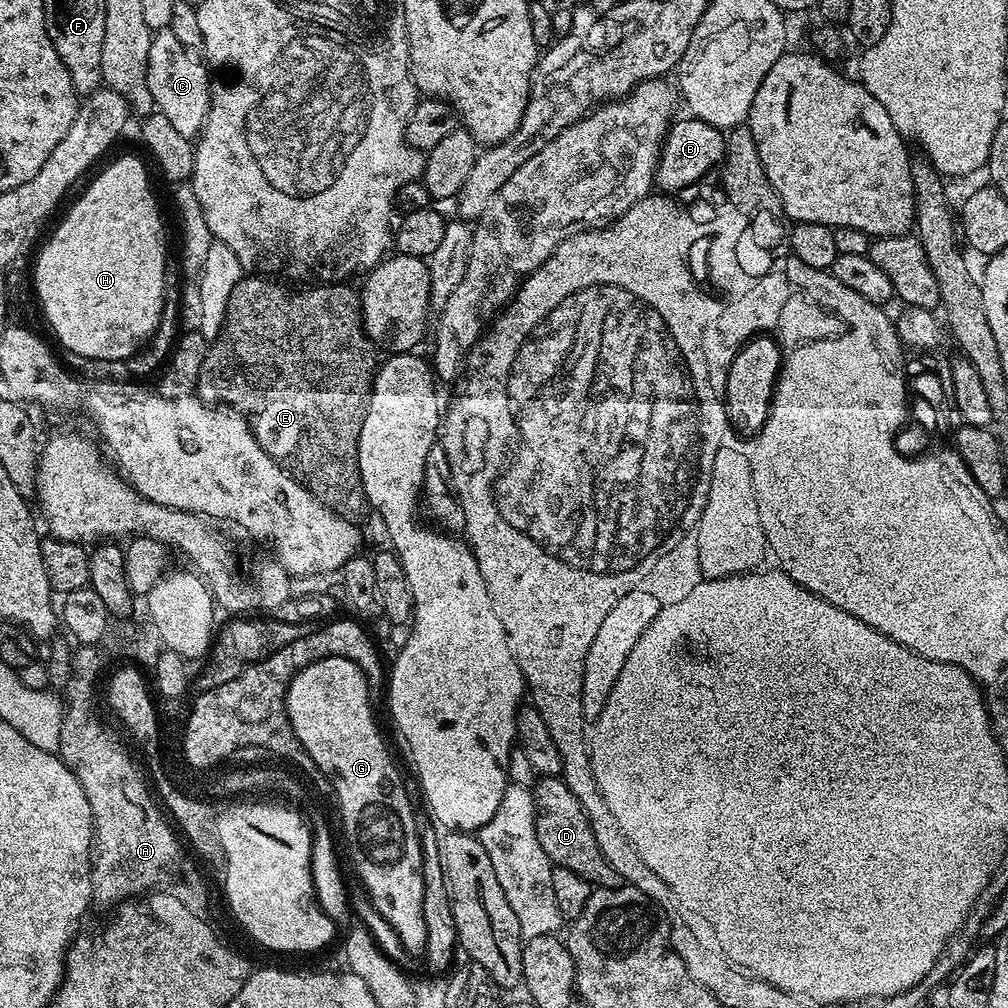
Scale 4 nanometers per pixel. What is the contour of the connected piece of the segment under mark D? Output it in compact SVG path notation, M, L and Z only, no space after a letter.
M540 776L532 788L532 797L536 803L536 829L538 842L542 850L552 860L557 868L574 870L578 878L586 878L586 882L593 888L619 888L622 881L620 875L610 866L602 850L598 848L598 841L594 838L594 830L590 830L590 822L574 794L566 786L566 782L559 776Z

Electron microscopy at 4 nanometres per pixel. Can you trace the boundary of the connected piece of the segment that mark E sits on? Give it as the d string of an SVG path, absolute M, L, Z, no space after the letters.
M312 282L307 286L293 286L292 314L276 314L276 318L280 318L280 342L258 344L254 370L244 370L238 372L240 376L230 374L222 378L230 382L230 386L224 386L226 390L220 386L220 376L214 376L220 374L218 370L202 370L204 378L202 382L196 382L195 395L205 404L227 406L233 412L239 412L247 419L262 450L266 450L274 462L281 464L331 512L337 512L345 520L360 522L364 515L369 515L370 509L358 466L358 442L372 397L372 377L378 367L378 348L364 332L364 320L360 316L360 293L352 286L348 282Z

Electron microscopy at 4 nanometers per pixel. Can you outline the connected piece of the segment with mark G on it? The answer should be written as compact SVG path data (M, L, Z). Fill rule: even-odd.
M327 656L313 664L307 664L303 670L296 673L288 684L288 690L284 696L284 706L287 709L289 721L293 726L297 740L308 752L322 772L325 778L332 784L335 792L335 803L340 806L340 820L344 823L344 836L348 839L348 852L352 855L352 864L356 867L356 872L360 875L360 880L364 883L364 888L368 891L368 896L372 899L372 904L376 907L376 912L392 927L394 935L400 939L400 944L408 952L423 953L426 946L426 918L422 914L422 898L424 897L424 858L420 855L420 835L416 833L417 813L412 813L412 804L408 801L408 792L404 789L404 780L400 777L400 772L396 769L396 764L392 761L392 756L388 753L388 748L384 745L384 740L380 737L380 732L376 729L376 720L372 717L373 701L368 695L368 683L358 670L354 662L350 662L341 656Z

